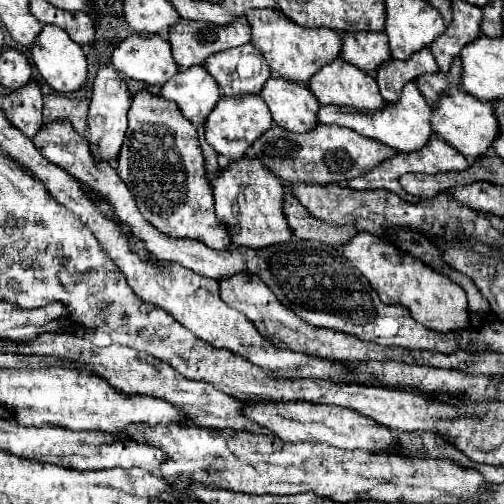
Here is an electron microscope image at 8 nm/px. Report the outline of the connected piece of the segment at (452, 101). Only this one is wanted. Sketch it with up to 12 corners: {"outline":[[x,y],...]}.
{"outline":[[461,89],[441,95],[435,133],[469,161],[499,137],[491,103]]}

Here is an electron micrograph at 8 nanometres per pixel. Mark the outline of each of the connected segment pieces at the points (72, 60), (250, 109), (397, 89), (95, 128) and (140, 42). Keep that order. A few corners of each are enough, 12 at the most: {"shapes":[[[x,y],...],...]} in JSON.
{"shapes":[[[57,25],[31,47],[51,89],[73,93],[87,83],[81,47]],[[221,97],[207,143],[231,161],[273,127],[261,97]],[[421,49],[407,61],[387,61],[377,73],[383,99],[397,103],[403,87],[439,67]],[[111,67],[99,69],[89,105],[95,161],[119,155],[131,95]],[[167,39],[119,43],[111,63],[157,87],[179,71]]]}

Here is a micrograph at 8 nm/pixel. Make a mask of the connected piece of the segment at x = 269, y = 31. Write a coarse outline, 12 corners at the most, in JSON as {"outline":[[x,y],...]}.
{"outline":[[275,9],[247,13],[271,71],[309,83],[343,37],[303,29]]}

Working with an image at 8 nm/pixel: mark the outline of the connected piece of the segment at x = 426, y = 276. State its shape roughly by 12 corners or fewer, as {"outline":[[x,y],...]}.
{"outline":[[357,233],[345,257],[385,305],[465,331],[467,297],[389,241]]}

